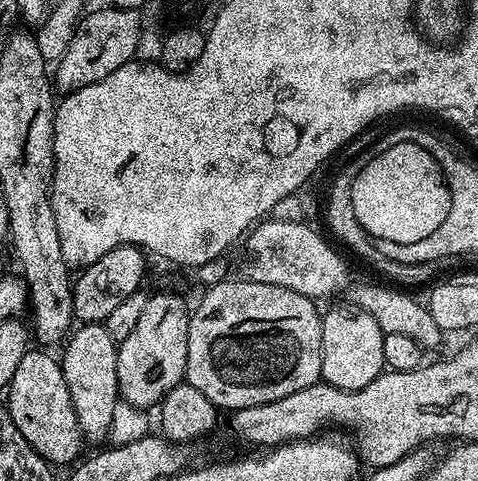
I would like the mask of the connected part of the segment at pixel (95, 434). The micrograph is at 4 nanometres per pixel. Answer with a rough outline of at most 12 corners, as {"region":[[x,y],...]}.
{"region":[[87,322],[65,339],[64,384],[83,439],[109,435],[118,343]]}

